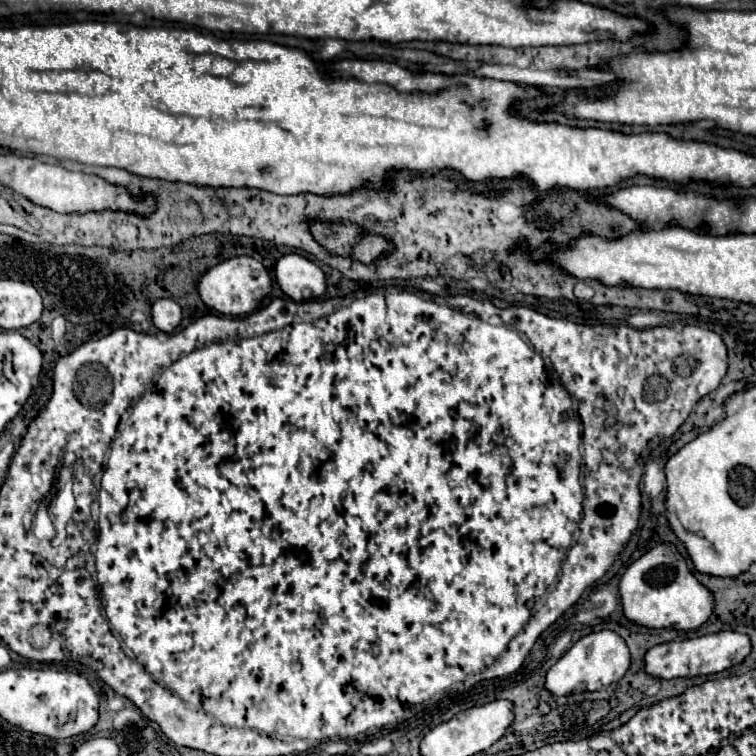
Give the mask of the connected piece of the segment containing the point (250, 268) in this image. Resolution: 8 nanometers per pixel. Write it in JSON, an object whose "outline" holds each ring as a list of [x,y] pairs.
{"outline":[[[236,256],[210,268],[198,284],[198,294],[208,308],[214,308],[220,314],[246,316],[256,310],[256,306],[270,292],[270,288],[272,288],[272,280],[266,268],[258,260],[250,256]]]}

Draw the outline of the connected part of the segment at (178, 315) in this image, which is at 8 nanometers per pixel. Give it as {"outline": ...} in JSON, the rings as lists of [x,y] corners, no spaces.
{"outline":[[[162,298],[152,304],[152,322],[158,330],[170,334],[180,324],[180,320],[182,320],[182,310],[174,300]]]}

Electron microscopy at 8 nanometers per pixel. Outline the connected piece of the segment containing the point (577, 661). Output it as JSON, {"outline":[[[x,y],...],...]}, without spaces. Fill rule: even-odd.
{"outline":[[[602,630],[580,638],[546,674],[546,690],[554,696],[568,696],[576,692],[594,692],[616,684],[630,666],[630,652],[626,642],[612,630]]]}

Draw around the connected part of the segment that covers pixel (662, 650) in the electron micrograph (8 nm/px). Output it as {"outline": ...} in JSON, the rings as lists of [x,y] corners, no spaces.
{"outline":[[[718,632],[710,636],[700,636],[682,642],[666,642],[650,648],[644,656],[644,670],[646,674],[658,680],[672,680],[672,678],[692,678],[692,676],[706,676],[718,674],[734,664],[740,664],[750,654],[750,638],[740,632]]]}

